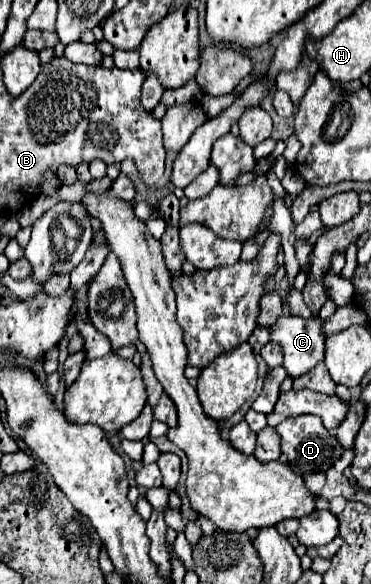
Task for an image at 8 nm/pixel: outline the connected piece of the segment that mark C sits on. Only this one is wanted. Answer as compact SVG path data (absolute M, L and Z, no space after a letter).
M280 316L276 324L272 324L270 340L280 344L284 354L284 368L290 378L298 378L312 370L324 358L326 336L322 332L324 320L314 316L310 320L300 316Z

